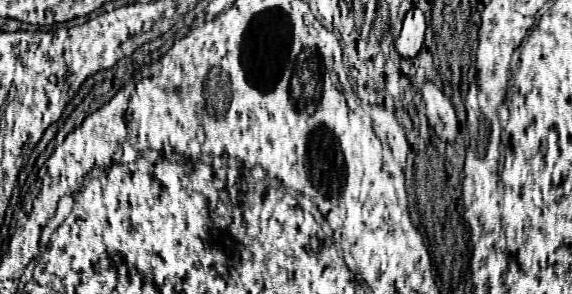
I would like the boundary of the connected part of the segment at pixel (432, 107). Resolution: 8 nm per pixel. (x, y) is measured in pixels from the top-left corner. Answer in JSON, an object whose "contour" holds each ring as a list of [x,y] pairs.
{"contour":[[[430,81],[422,85],[422,99],[426,103],[426,117],[434,133],[440,139],[452,143],[458,133],[458,119],[450,99]]]}

